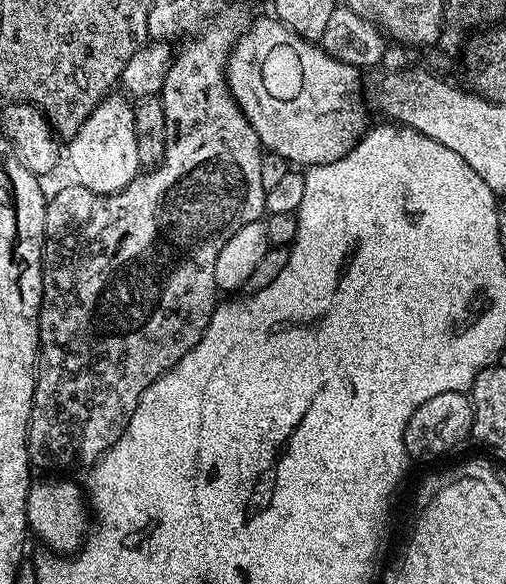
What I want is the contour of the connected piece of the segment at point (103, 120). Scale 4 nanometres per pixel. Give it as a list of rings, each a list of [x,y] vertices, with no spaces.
[[[109,92],[90,112],[75,137],[68,139],[69,166],[80,185],[97,193],[117,193],[142,169],[135,140],[135,120],[130,99]]]

